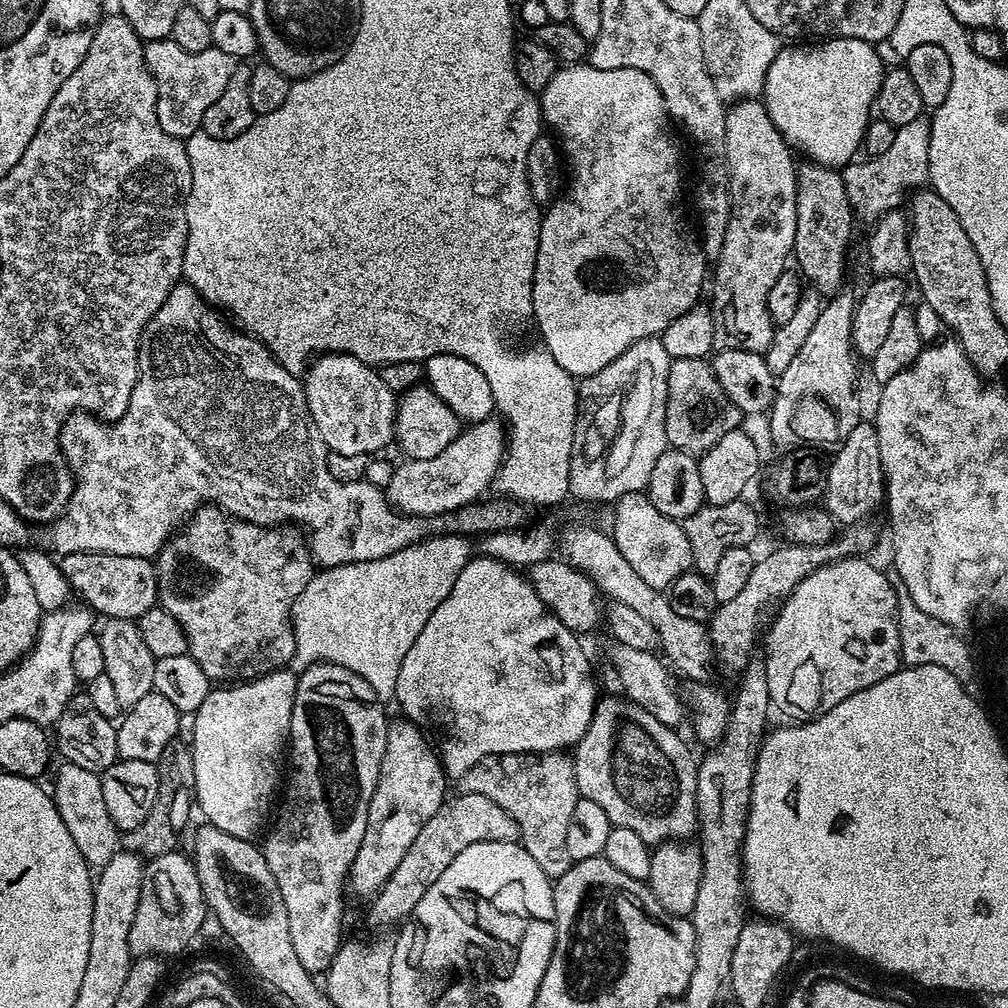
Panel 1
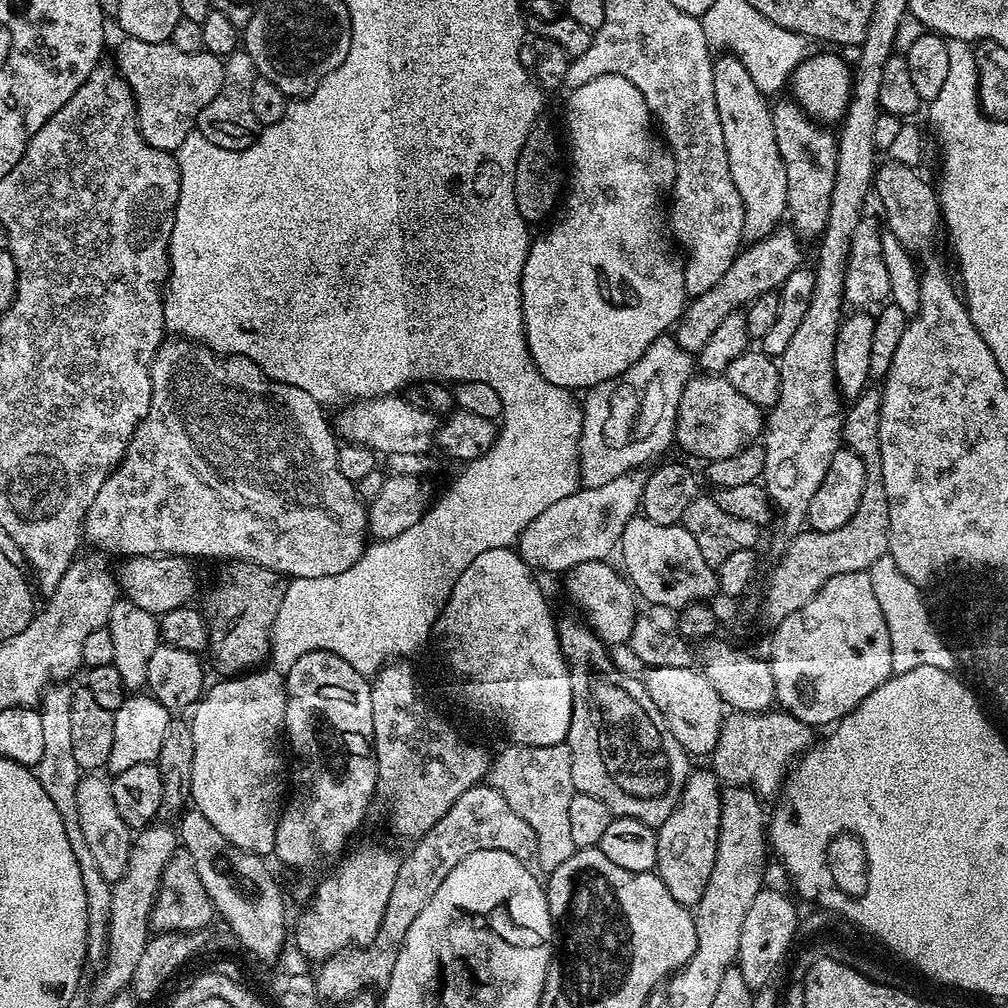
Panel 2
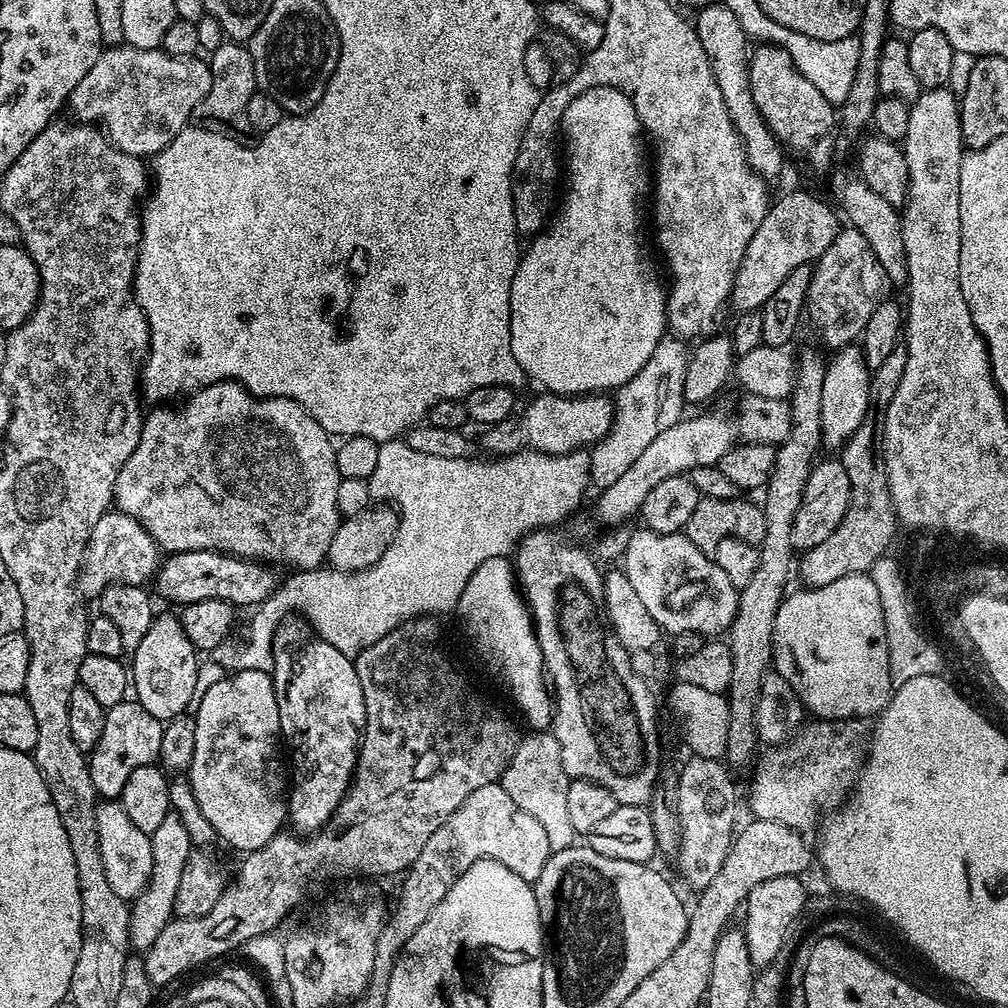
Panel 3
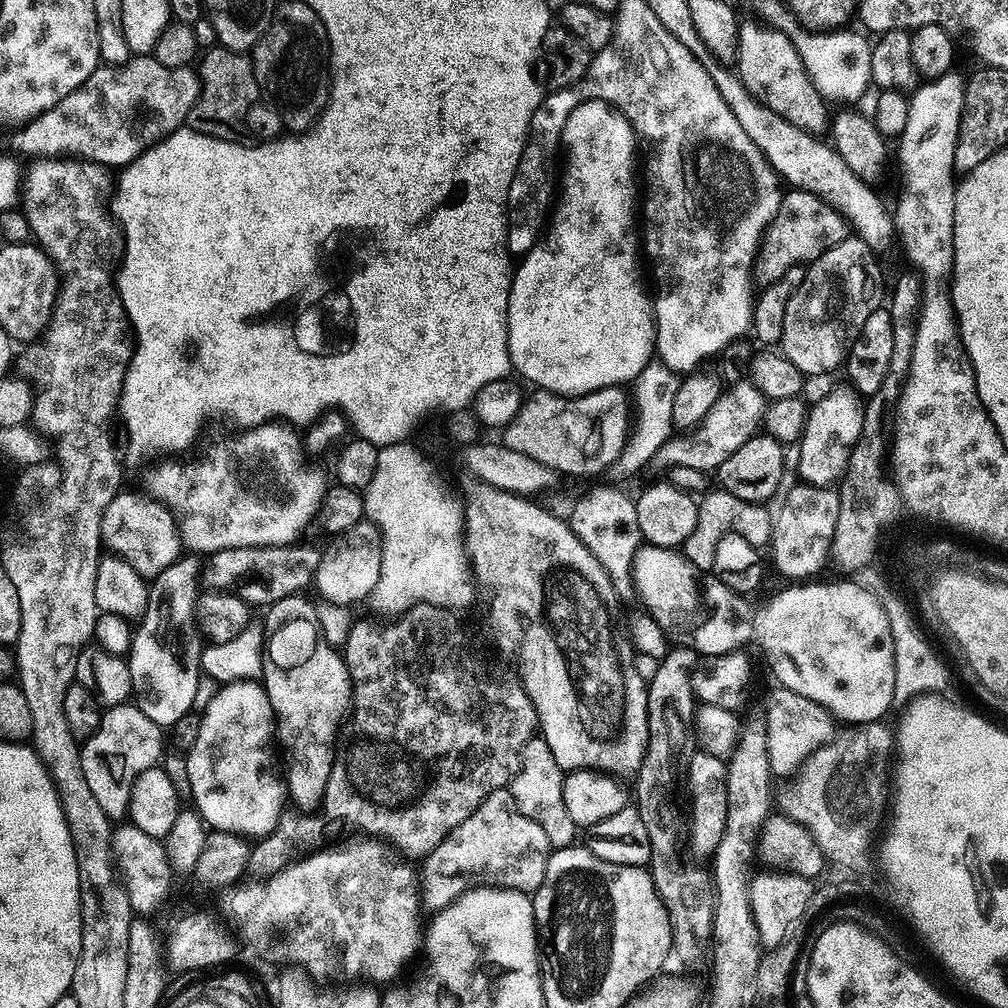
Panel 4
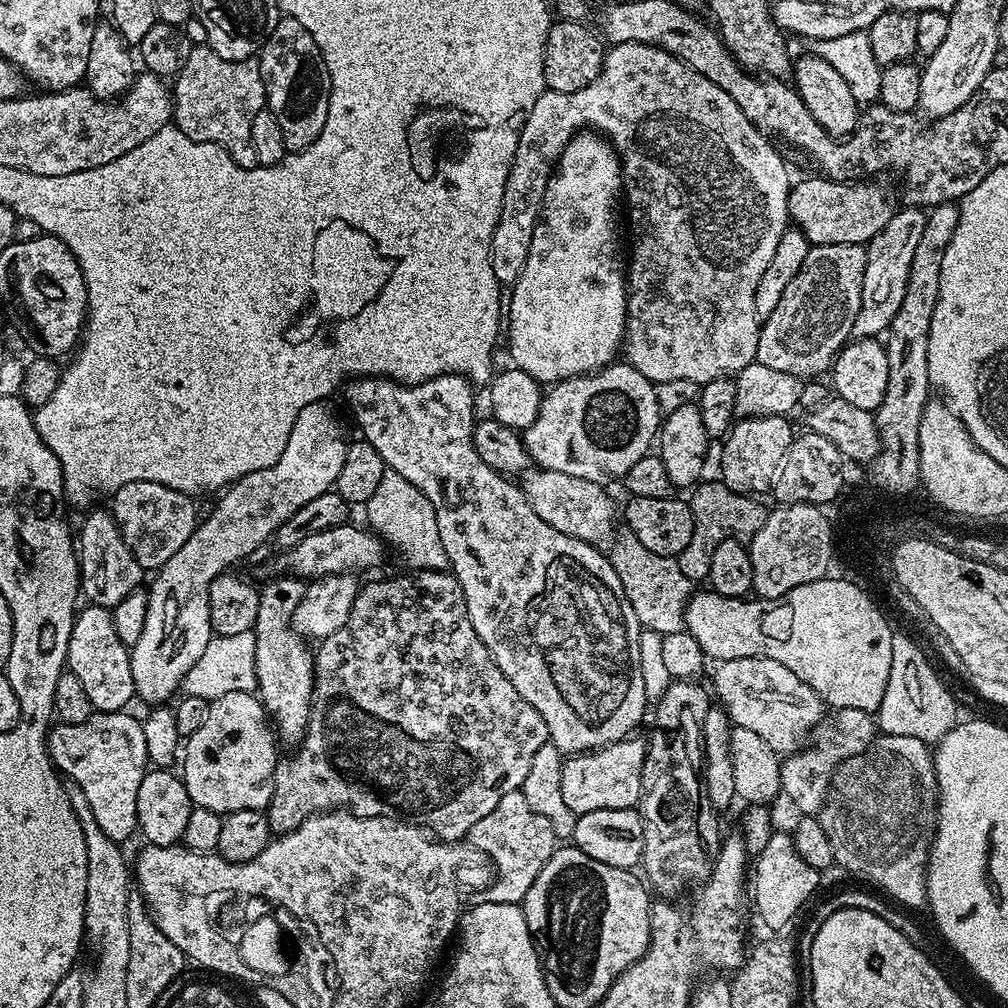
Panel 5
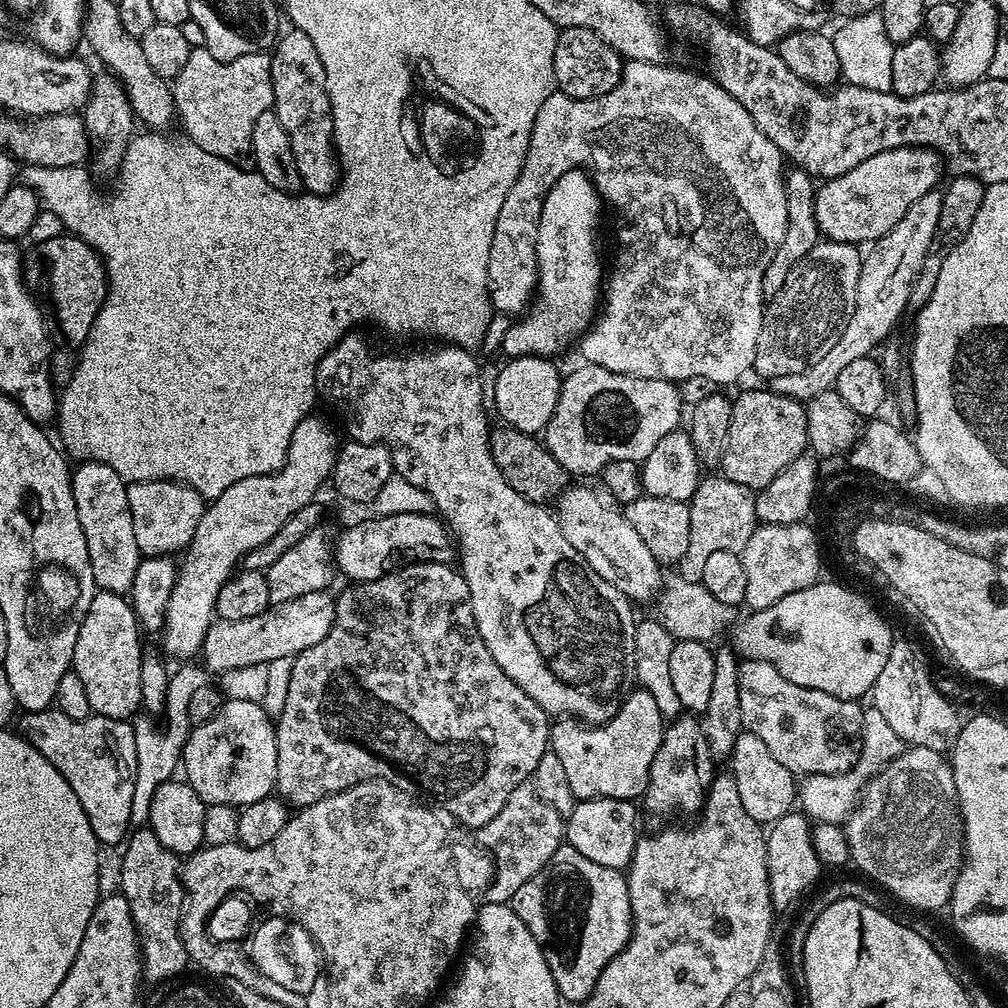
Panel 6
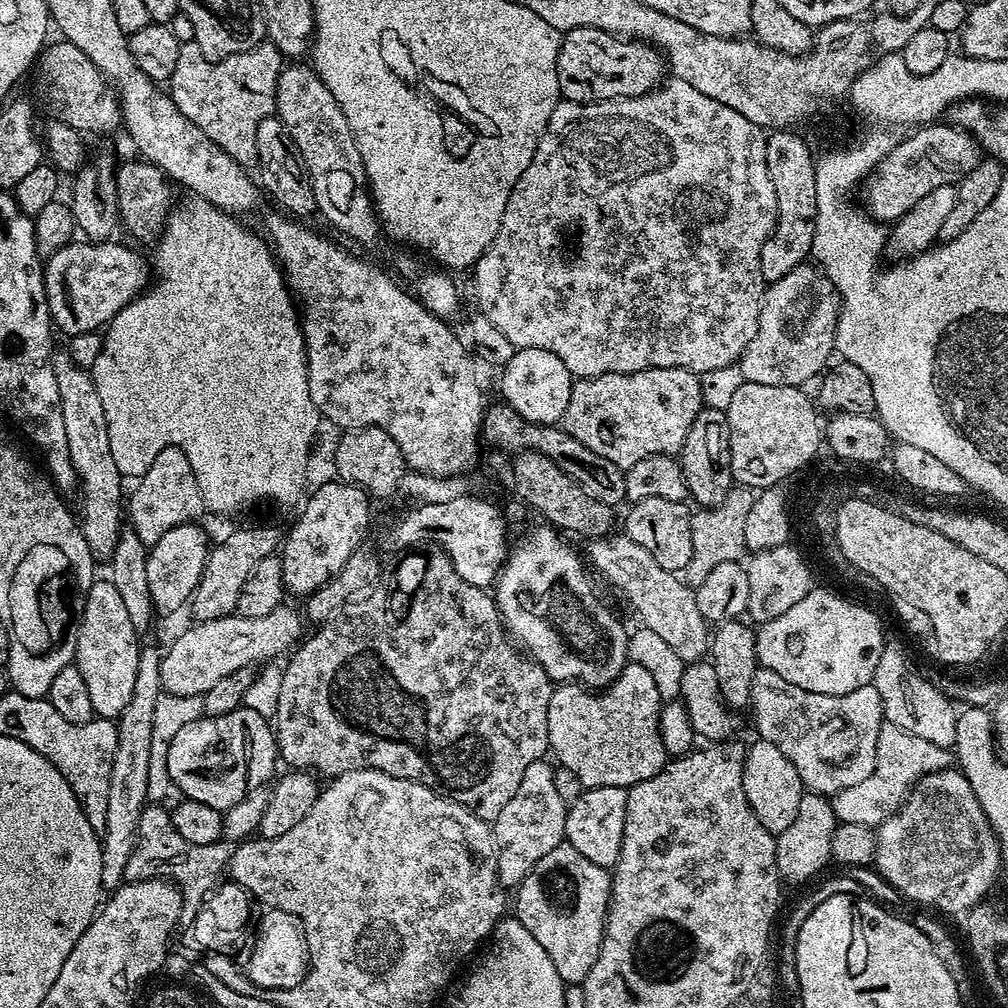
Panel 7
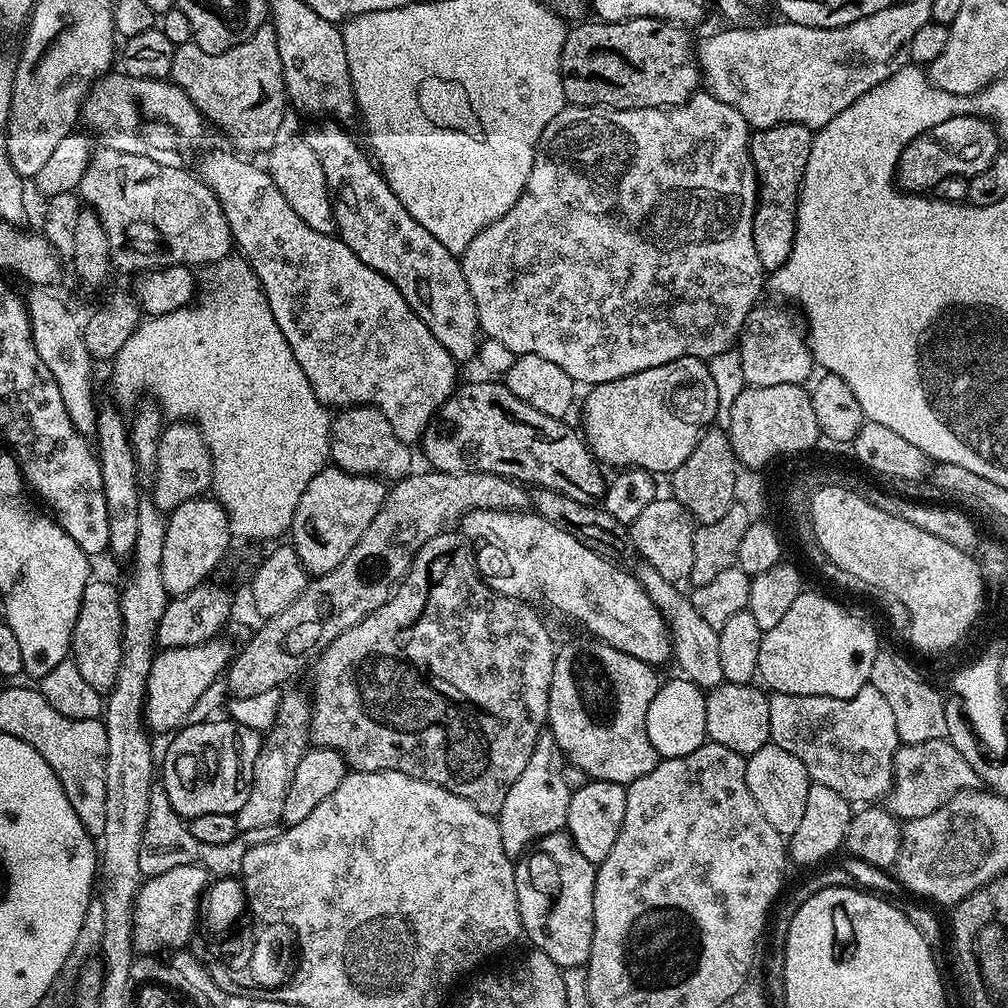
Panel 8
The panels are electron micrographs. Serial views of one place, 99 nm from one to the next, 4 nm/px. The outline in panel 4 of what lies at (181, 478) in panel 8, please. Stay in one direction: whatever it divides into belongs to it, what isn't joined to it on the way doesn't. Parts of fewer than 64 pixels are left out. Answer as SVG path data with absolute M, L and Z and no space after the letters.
M121 490L116 497L106 506L100 523L100 538L103 547L111 555L120 556L139 576L154 578L166 570L182 555L180 542L180 529L166 505L159 500L153 500L139 491L127 492Z

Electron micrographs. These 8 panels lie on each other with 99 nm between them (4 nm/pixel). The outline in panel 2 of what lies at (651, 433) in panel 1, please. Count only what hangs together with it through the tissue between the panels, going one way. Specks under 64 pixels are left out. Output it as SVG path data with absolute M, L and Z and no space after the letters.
M665 334L654 338L654 342L650 342L650 346L646 350L646 354L642 354L642 358L638 358L638 362L634 362L634 366L630 366L624 372L634 376L634 388L632 392L638 396L630 398L630 402L636 402L636 422L644 424L648 420L654 420L652 428L644 428L644 434L652 432L652 436L632 436L632 446L628 448L628 452L614 452L612 460L602 460L602 462L586 462L586 466L580 466L580 483L585 488L606 486L608 482L619 478L627 472L636 469L643 469L647 460L652 460L655 456L660 456L668 447L673 447L674 437L676 434L676 415L678 414L678 402L682 398L682 390L688 381L694 375L694 356L691 352L684 352L682 346L678 346L675 335Z

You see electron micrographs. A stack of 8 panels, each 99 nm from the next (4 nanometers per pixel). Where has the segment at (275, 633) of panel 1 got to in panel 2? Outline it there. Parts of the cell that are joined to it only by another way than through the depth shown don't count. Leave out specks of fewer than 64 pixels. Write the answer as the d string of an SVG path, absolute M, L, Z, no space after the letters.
M232 562L220 576L208 600L208 650L212 664L224 678L247 673L269 659L272 651L272 623L280 602L282 577L257 564Z

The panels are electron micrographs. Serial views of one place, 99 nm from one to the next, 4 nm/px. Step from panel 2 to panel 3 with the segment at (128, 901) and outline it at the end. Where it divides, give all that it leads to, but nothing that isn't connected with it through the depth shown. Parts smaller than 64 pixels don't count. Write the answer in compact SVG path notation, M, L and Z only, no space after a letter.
M169 810L158 830L151 832L152 838L152 873L148 885L141 890L140 895L131 901L128 917L129 945L137 953L143 954L158 939L158 934L166 930L166 926L174 919L174 898L178 898L178 885L182 882L182 870L186 870L186 862L194 850L191 837L186 834L179 814Z

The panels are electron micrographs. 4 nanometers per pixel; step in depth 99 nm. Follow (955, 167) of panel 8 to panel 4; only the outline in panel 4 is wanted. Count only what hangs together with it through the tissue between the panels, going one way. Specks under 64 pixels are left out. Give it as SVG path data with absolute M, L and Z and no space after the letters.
M788 190L780 197L778 214L770 222L760 241L760 251L754 265L754 280L757 285L773 284L792 264L807 265L817 260L822 253L838 246L850 235L848 221L826 201L813 193Z

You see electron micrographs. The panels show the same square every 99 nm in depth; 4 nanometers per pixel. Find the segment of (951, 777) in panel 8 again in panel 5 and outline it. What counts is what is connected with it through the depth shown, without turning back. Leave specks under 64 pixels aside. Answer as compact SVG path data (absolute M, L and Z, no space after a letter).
M842 708L836 717L825 718L812 729L810 743L798 752L785 755L780 765L781 793L797 808L797 813L816 816L823 808L834 784L836 766L854 754L862 754L878 735L878 724L873 713Z

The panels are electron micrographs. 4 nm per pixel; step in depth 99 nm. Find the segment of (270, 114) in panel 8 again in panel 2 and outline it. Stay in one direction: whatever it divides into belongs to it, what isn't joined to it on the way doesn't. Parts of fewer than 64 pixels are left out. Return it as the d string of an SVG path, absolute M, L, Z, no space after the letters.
M243 50L231 52L229 56L223 57L223 62L222 90L218 90L218 94L214 94L214 99L207 104L206 110L202 110L202 114L198 114L195 131L201 132L206 138L210 138L210 142L214 142L214 146L222 146L226 150L236 152L240 148L250 147L256 141L262 128L262 125L254 118L254 109L250 106L250 90L254 86L258 73L250 54Z

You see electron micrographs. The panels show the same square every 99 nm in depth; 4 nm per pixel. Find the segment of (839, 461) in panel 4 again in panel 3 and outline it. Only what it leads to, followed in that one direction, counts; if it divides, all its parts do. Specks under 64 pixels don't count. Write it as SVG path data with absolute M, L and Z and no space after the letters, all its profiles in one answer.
M853 342L844 348L837 348L831 356L824 365L822 378L820 442L825 449L839 450L852 437L854 430L862 426L862 418L866 418L870 369L864 360L864 349L859 343Z

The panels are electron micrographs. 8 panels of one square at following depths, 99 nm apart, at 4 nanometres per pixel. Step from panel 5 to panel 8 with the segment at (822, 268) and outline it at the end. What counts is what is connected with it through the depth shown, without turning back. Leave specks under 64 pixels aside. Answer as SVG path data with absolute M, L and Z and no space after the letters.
M757 306L752 309L752 313L746 318L744 328L738 337L738 351L741 356L742 374L747 387L757 388L758 386L782 386L783 384L805 383L804 379L811 374L814 369L812 349L803 331L796 329L796 324L780 308L763 308Z

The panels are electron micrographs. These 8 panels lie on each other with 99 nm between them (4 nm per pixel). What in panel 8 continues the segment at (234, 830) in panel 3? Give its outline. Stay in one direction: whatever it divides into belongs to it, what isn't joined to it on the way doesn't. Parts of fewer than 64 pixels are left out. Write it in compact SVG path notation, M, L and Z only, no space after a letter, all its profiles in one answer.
M211 718L200 724L185 723L171 737L164 752L164 777L162 783L170 798L170 806L182 817L191 818L202 814L235 814L242 810L250 794L254 778L254 762L262 747L261 733L246 725L233 723L231 719Z

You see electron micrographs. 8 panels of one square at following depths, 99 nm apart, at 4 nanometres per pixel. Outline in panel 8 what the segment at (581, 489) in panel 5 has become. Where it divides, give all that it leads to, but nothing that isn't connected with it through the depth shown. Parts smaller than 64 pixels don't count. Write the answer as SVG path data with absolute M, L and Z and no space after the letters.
M641 563L639 567L640 569L635 569L634 575L646 590L646 594L650 594L654 606L664 615L672 637L674 664L676 660L677 666L680 667L679 675L703 690L717 688L718 685L725 683L722 662L718 655L718 638L720 637L718 629L710 626L710 622L706 622L706 618L702 618L698 610L694 610L691 599L685 593L683 596L676 589L679 587L673 581L662 578L658 570L654 570L646 563Z

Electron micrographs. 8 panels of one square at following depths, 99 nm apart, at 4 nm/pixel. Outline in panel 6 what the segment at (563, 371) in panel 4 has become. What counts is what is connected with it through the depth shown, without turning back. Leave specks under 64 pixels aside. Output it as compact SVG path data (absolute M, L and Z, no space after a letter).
M572 168L566 174L562 174L562 178L558 178L558 182L554 182L554 186L550 186L550 190L544 195L542 202L542 214L538 218L538 234L536 235L536 290L532 297L530 307L504 332L504 348L508 351L509 357L514 356L542 356L545 358L555 357L555 352L560 352L568 343L575 341L584 335L589 328L592 327L593 320L598 315L598 305L602 300L602 281L606 276L606 268L600 265L600 252L596 249L596 227L600 224L600 208L602 209L602 201L600 193L596 190L593 177L585 172L582 168Z

